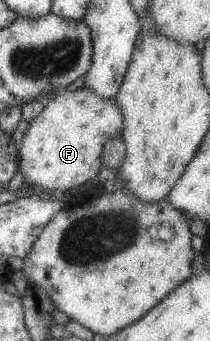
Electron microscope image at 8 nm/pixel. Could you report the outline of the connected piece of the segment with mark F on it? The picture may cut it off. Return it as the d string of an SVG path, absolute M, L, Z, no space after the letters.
M85 86L70 92L57 90L28 123L18 150L18 169L24 181L42 194L95 182L104 143L121 135L122 127L122 113L115 99L99 97Z

